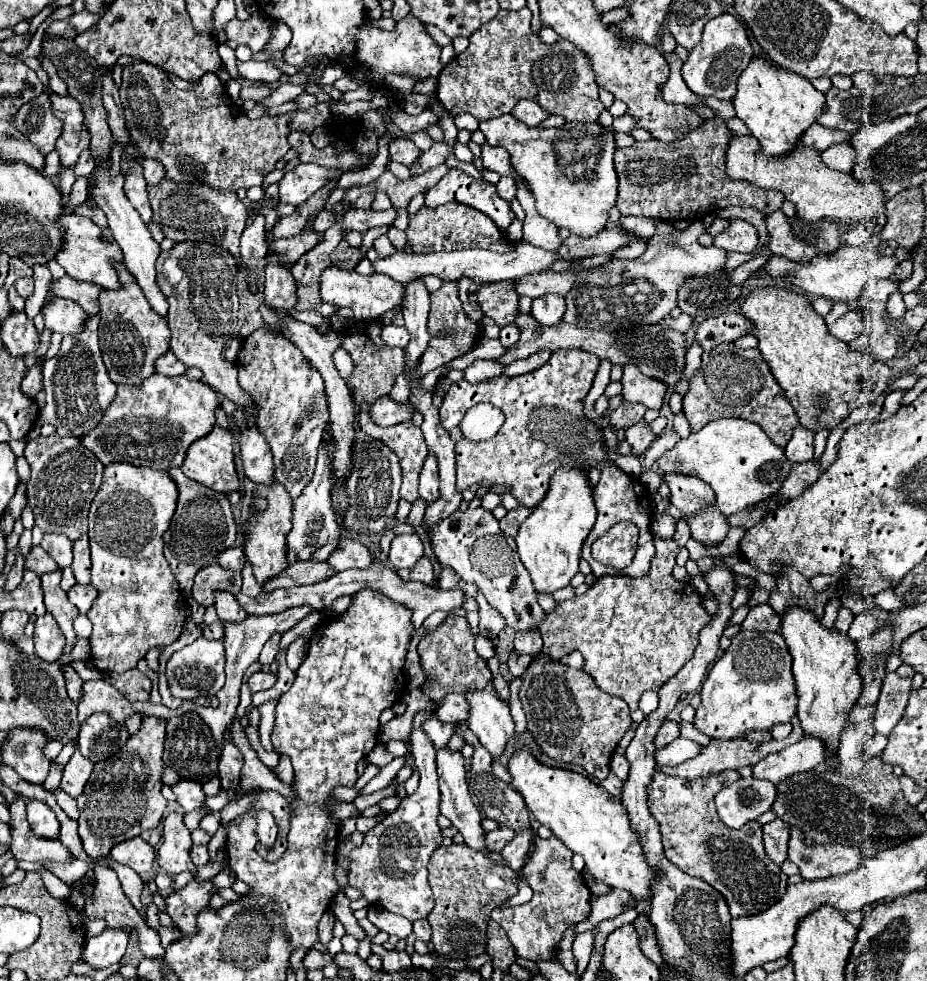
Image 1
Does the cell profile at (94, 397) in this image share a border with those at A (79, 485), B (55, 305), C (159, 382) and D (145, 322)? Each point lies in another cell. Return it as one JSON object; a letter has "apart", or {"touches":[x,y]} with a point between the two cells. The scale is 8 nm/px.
{"A":{"touches":[66,435]},"B":{"touches":[80,329]},"C":{"touches":[102,415]},"D":{"touches":[101,353]}}

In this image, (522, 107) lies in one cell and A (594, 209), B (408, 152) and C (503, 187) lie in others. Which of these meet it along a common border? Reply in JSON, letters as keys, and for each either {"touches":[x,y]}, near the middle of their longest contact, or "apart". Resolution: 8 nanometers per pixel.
{"A":{"touches":[522,122]},"B":"apart","C":"apart"}

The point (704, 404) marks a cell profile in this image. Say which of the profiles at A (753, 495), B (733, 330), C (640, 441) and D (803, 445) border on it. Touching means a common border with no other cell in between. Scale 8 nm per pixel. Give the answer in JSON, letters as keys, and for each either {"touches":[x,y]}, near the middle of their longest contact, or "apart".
{"A":{"touches":[746,420]},"B":{"touches":[716,346]},"C":"apart","D":{"touches":[790,435]}}

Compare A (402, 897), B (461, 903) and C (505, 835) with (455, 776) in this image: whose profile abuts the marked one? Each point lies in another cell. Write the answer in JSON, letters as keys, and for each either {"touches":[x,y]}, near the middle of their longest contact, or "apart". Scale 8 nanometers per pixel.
{"A":{"touches":[437,782]},"B":{"touches":[483,853]},"C":{"touches":[487,847]}}

